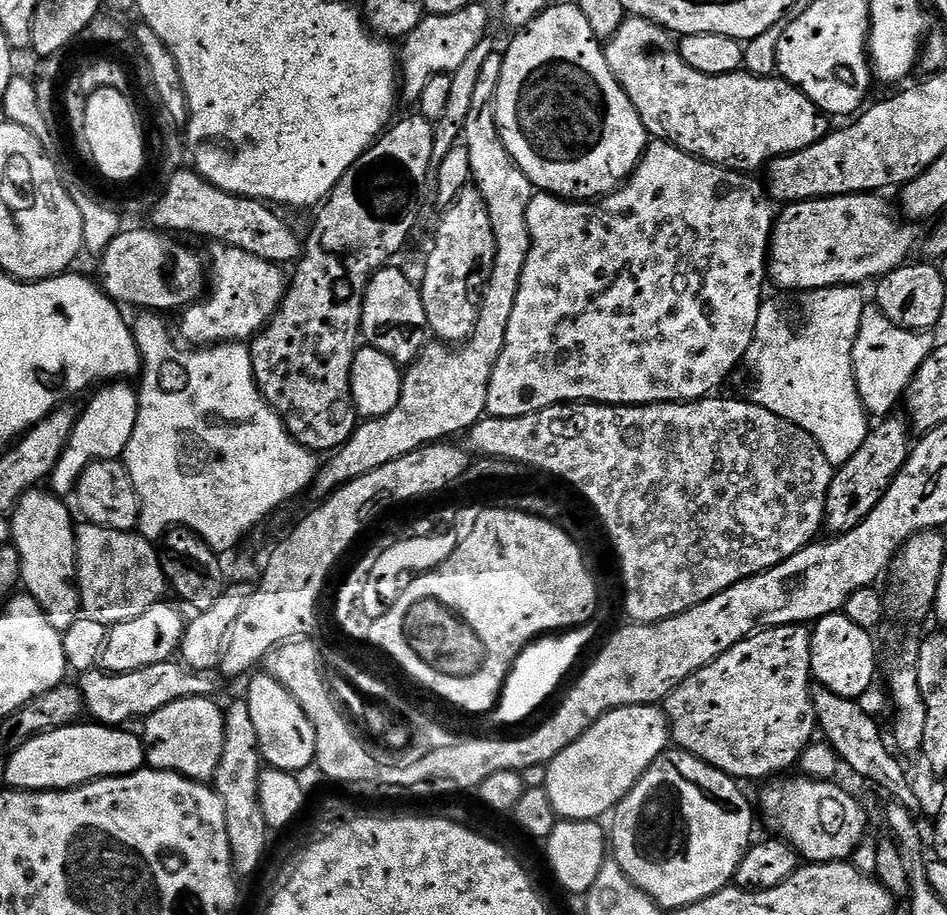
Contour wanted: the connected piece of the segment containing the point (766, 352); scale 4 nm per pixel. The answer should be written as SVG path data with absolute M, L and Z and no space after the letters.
M840 285L809 293L805 297L805 320L801 328L788 321L780 305L765 299L746 357L746 368L748 364L752 371L751 403L806 430L822 446L822 454L826 454L833 466L850 462L870 431L870 417L858 394L852 361L858 326L868 307L863 292L857 285Z

